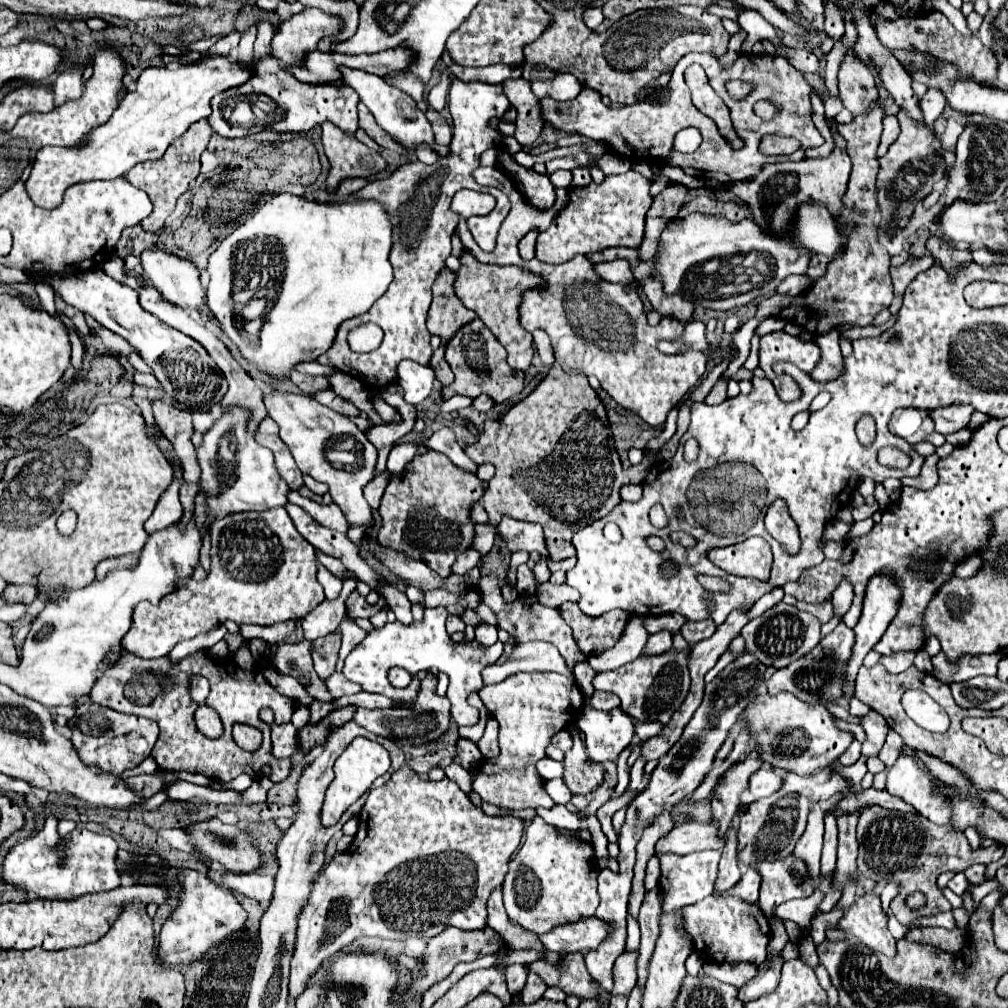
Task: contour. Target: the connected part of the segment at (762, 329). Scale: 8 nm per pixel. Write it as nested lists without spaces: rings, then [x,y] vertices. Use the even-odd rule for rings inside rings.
[[[770,317],[760,323],[760,325],[755,330],[755,335],[763,336],[774,331],[783,330],[786,323],[787,321],[785,319]]]

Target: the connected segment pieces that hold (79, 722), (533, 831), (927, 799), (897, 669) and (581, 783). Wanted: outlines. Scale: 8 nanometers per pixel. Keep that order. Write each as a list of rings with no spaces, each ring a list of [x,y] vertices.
[[[80,703],[76,705],[76,715],[70,719],[72,727],[72,745],[80,757],[80,761],[88,767],[98,767],[102,773],[110,773],[120,777],[126,769],[138,767],[152,751],[158,725],[146,717],[124,715],[110,707],[100,707],[96,703]]]
[[[534,817],[526,829],[524,845],[510,859],[510,871],[502,883],[504,907],[514,923],[538,935],[550,933],[558,925],[574,923],[580,917],[594,915],[598,907],[596,869],[596,855],[590,843],[558,837],[552,825]]]
[[[898,757],[892,769],[888,771],[888,781],[886,781],[888,793],[904,799],[916,811],[930,819],[932,823],[946,825],[950,823],[952,809],[946,797],[934,791],[932,781],[916,767],[916,763],[910,757]]]
[[[908,651],[882,656],[879,663],[882,664],[889,673],[901,673],[904,669],[908,669],[908,667],[913,665],[916,653],[917,651]]]
[[[578,727],[572,731],[572,737],[574,737],[574,747],[566,751],[566,759],[564,759],[566,765],[564,781],[574,795],[590,795],[602,785],[606,777],[606,769],[604,765],[582,765],[582,761],[586,761],[586,753],[578,737]]]

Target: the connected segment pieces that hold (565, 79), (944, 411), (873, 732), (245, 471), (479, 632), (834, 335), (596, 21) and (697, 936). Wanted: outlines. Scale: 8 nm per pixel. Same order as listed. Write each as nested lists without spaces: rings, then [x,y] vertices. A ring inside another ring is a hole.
[[[560,73],[550,83],[544,83],[544,81],[532,82],[531,89],[539,99],[550,96],[554,97],[554,99],[560,99],[560,101],[564,101],[564,99],[568,101],[568,99],[578,97],[578,93],[582,91],[582,85],[572,73]]]
[[[950,405],[950,407],[938,407],[930,417],[936,423],[936,431],[942,435],[950,435],[962,429],[968,429],[972,419],[974,407],[972,405]]]
[[[870,711],[866,717],[862,717],[862,727],[866,731],[866,741],[862,743],[862,755],[876,757],[884,745],[884,739],[890,727],[884,721],[884,717],[876,711]]]
[[[234,407],[230,413],[224,413],[218,419],[218,423],[204,435],[202,447],[198,449],[198,461],[202,467],[200,483],[202,483],[204,491],[208,493],[208,523],[214,517],[222,517],[226,513],[266,511],[270,507],[286,505],[288,485],[276,473],[272,453],[268,449],[260,447],[254,441],[254,435],[246,433],[246,419],[248,419],[248,411],[244,411],[244,409]],[[222,437],[228,437],[228,443],[232,447],[236,447],[232,461],[226,465],[222,465],[218,461],[218,451],[216,451],[216,449],[220,449]]]
[[[485,622],[475,627],[475,639],[480,645],[492,645],[498,641],[498,629]]]
[[[836,329],[830,333],[818,335],[814,339],[816,347],[820,349],[820,361],[814,365],[810,377],[814,381],[832,381],[842,371],[842,353],[840,353],[840,335]]]
[[[588,7],[584,11],[584,23],[590,27],[590,29],[596,29],[600,23],[604,21],[604,13],[600,7]]]
[[[714,894],[690,905],[682,907],[684,927],[692,937],[694,949],[708,963],[762,963],[768,945],[768,921],[760,907],[748,905],[738,897],[714,897]]]

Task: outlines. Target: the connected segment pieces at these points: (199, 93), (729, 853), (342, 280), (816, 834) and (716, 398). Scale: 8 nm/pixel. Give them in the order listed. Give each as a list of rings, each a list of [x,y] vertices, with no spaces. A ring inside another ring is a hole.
[[[206,55],[190,65],[180,65],[180,67],[148,67],[142,71],[142,75],[136,81],[136,89],[134,91],[126,91],[124,97],[120,99],[118,107],[114,109],[114,113],[110,115],[110,119],[92,129],[90,133],[86,133],[86,137],[82,139],[82,143],[74,145],[74,147],[42,147],[36,153],[36,159],[32,163],[32,173],[26,181],[26,191],[28,197],[34,201],[34,205],[38,207],[46,207],[46,209],[54,209],[62,203],[62,195],[64,189],[78,183],[78,181],[92,181],[92,179],[116,179],[120,175],[124,175],[126,171],[130,171],[134,165],[148,161],[148,159],[160,159],[162,153],[166,151],[166,147],[178,139],[182,133],[186,133],[186,129],[194,123],[200,121],[204,117],[210,115],[210,99],[216,93],[222,93],[230,87],[238,87],[242,83],[246,83],[252,75],[254,75],[254,63],[242,65],[238,61],[232,61],[226,55]]]
[[[730,833],[726,837],[726,845],[722,849],[722,859],[718,865],[718,881],[716,881],[716,891],[730,889],[732,885],[738,883],[740,879],[740,869],[738,869],[738,839],[736,833]]]
[[[278,193],[274,195],[272,199],[268,199],[248,221],[244,221],[242,225],[238,225],[220,245],[218,249],[210,255],[208,259],[208,285],[210,285],[210,301],[208,301],[208,307],[210,311],[218,317],[218,321],[222,323],[222,331],[224,335],[228,335],[238,347],[240,347],[240,353],[248,359],[248,361],[254,361],[266,375],[270,377],[276,377],[276,379],[284,379],[292,367],[296,363],[302,363],[302,361],[314,361],[318,355],[326,353],[334,341],[334,333],[338,329],[338,325],[344,321],[344,319],[350,319],[350,317],[356,317],[356,315],[362,315],[362,313],[368,313],[370,305],[374,305],[382,293],[388,289],[390,281],[392,281],[392,265],[388,261],[388,255],[392,251],[392,221],[390,221],[390,213],[386,209],[386,205],[382,205],[380,201],[374,201],[374,199],[354,199],[350,195],[350,199],[346,201],[340,201],[340,203],[316,203],[312,199],[306,199],[306,197],[296,197],[296,195],[290,195],[290,193]],[[236,289],[250,289],[254,291],[254,295],[262,289],[264,295],[272,293],[274,291],[274,305],[272,309],[268,309],[264,313],[264,321],[262,321],[262,329],[258,333],[258,339],[256,341],[246,341],[242,337],[242,331],[240,327],[236,325],[236,315],[232,315],[232,309],[236,309],[236,303],[234,303],[234,293]]]
[[[814,803],[808,813],[808,825],[802,837],[796,843],[792,853],[794,859],[800,859],[806,865],[806,875],[816,879],[820,875],[820,853],[822,853],[822,837],[824,837],[824,809],[820,803]]]
[[[720,381],[712,387],[712,391],[708,393],[708,397],[704,399],[706,403],[722,403],[726,399],[726,381]]]

